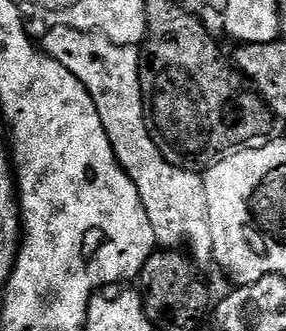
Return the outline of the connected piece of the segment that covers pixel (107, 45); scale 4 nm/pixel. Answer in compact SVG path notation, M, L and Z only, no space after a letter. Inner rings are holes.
M56 25L45 31L46 38L40 41L41 48L56 59L56 63L72 71L80 83L84 83L100 115L100 123L104 123L104 131L118 165L136 185L136 191L140 191L140 199L154 228L155 242L166 251L185 247L195 265L209 266L214 259L214 248L204 180L197 172L165 161L156 143L152 143L140 95L139 50L133 45L112 43L95 32L81 33L78 29L69 29L66 25Z

